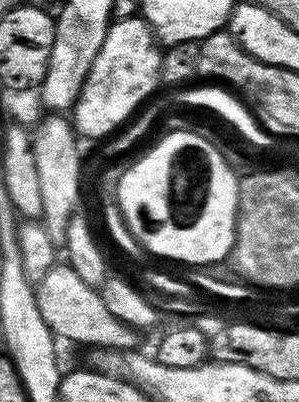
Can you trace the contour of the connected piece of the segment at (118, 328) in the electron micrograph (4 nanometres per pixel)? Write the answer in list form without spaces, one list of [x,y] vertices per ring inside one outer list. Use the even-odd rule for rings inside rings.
[[[67,263],[54,265],[49,271],[49,275],[45,275],[45,279],[37,282],[34,291],[36,310],[41,313],[41,317],[56,338],[62,339],[64,337],[65,340],[76,341],[79,345],[91,345],[90,347],[94,347],[96,350],[126,351],[136,348],[136,332],[121,319],[117,319],[117,316],[105,307],[100,290],[85,283]]]

